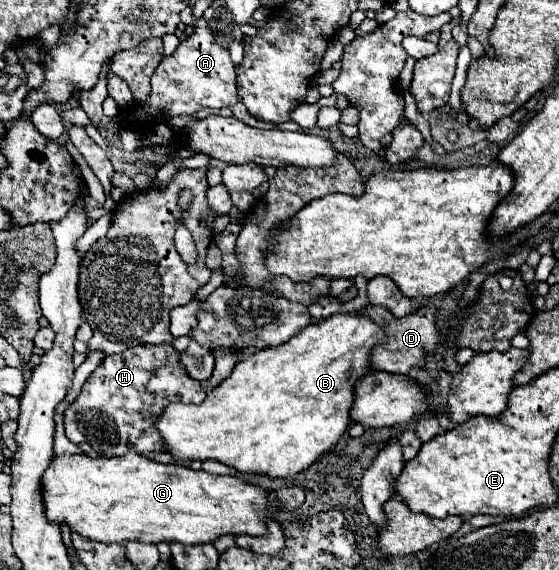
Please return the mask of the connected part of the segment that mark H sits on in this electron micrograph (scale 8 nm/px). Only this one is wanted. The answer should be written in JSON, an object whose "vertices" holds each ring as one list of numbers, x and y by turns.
{"vertices":[[171,344,137,346,127,350,125,354,107,356,93,372,93,376,87,378,79,396,69,404,69,408,63,414,65,434,73,444,77,444,83,450,83,454,91,458,113,458,123,456,127,452,137,452,143,456,153,452,161,454,167,452,167,448,163,448,163,440,155,430,155,420,159,420,159,412,163,412,163,408,167,408,167,404,171,402,201,404,203,398,205,392,201,384,187,376,187,370,183,368,183,364,179,364,179,352]]}

